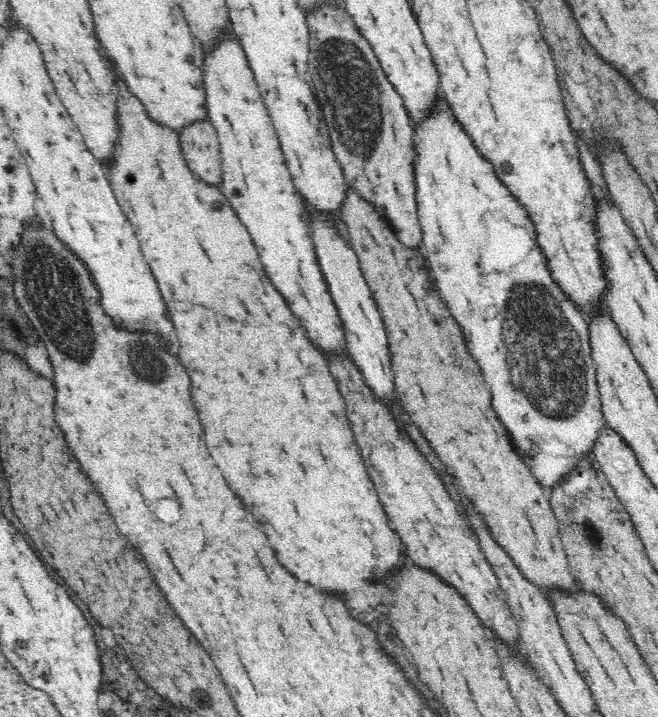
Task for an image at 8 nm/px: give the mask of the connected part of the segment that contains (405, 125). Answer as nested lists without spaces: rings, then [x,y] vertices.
[[[340,2],[320,4],[322,8],[306,12],[309,28],[309,73],[312,77],[315,97],[320,105],[335,157],[343,170],[345,181],[356,194],[383,214],[396,238],[406,244],[406,248],[418,248],[422,244],[422,228],[418,222],[416,208],[416,181],[414,162],[416,151],[412,141],[413,123],[406,110],[402,97],[387,79],[380,62],[376,59],[370,43],[359,33],[352,17]]]

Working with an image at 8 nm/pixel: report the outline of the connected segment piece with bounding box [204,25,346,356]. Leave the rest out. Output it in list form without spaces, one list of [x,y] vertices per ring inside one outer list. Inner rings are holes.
[[[230,25],[220,32],[218,40],[214,43],[216,43],[216,50],[212,48],[210,56],[204,58],[204,84],[206,84],[206,94],[208,94],[206,96],[208,116],[216,129],[221,148],[223,173],[222,182],[218,187],[230,201],[242,224],[248,228],[270,282],[284,296],[284,300],[290,306],[290,310],[294,312],[294,316],[306,328],[308,340],[323,355],[340,356],[342,352],[346,351],[342,319],[338,315],[336,304],[332,301],[328,284],[316,258],[316,247],[314,247],[314,241],[310,235],[310,227],[308,227],[308,219],[306,219],[308,215],[306,215],[303,200],[294,186],[292,175],[283,159],[280,141],[255,81],[254,73],[249,67],[244,49],[235,38],[235,33]]]

